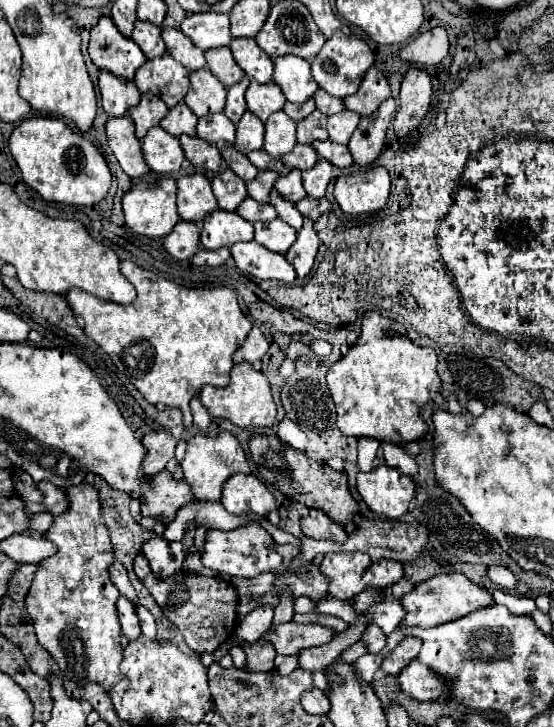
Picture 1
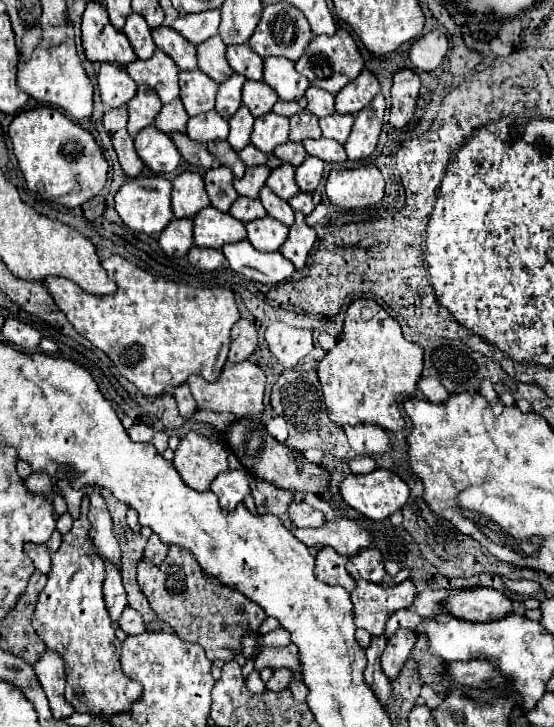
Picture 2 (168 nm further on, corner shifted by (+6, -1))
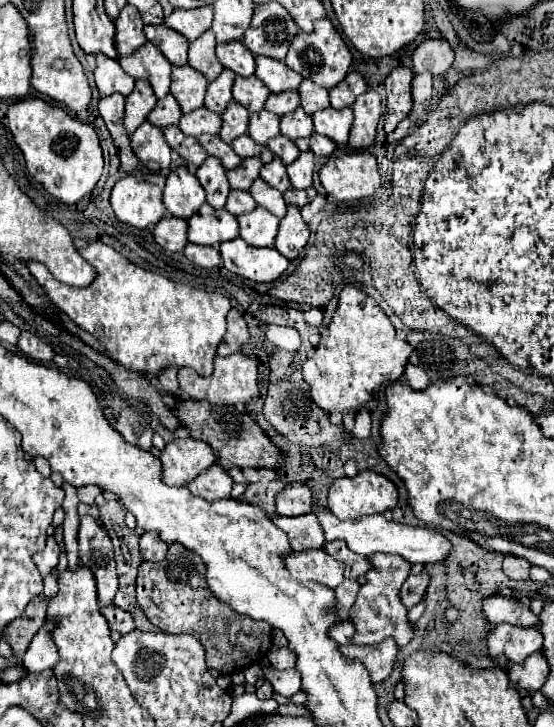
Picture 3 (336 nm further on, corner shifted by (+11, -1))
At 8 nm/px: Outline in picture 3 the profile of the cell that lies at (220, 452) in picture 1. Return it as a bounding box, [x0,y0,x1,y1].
[161,439,215,485]

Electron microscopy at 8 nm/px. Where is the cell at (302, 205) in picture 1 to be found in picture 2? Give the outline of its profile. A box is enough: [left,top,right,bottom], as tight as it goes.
[288,193,316,215]

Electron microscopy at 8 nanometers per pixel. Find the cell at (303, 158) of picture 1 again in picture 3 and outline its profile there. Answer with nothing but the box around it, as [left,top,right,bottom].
[267,135,299,165]

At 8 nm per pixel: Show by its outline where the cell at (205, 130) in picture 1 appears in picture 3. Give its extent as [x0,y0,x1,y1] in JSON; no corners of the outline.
[179,107,221,137]

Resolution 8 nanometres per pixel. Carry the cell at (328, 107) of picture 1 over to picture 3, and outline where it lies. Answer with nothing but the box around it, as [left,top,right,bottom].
[299,79,329,115]

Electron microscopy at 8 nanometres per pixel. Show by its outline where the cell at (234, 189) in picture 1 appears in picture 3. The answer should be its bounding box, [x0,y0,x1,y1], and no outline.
[197,157,231,209]

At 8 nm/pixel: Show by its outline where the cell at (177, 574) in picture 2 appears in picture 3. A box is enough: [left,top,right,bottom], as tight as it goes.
[137,543,273,675]

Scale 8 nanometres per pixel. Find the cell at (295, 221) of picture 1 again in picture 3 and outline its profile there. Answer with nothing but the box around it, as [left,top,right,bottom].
[249,177,287,219]

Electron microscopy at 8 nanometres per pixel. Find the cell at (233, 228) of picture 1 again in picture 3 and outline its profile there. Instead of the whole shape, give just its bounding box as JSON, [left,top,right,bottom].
[187,203,239,245]

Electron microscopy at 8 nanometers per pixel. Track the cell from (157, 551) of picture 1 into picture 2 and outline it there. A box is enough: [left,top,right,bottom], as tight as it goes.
[144,533,168,565]

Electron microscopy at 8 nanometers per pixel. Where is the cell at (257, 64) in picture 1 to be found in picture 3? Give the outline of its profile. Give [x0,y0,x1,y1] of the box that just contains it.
[217,41,255,77]

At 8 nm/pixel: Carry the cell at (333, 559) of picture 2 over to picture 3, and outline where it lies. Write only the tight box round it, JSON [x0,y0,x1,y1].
[283,549,343,589]

